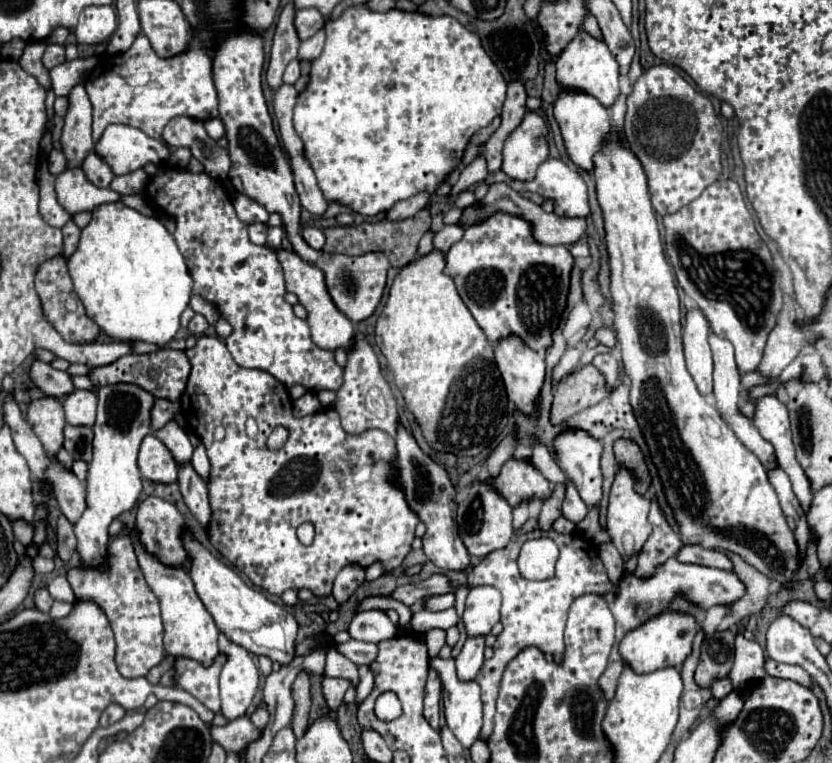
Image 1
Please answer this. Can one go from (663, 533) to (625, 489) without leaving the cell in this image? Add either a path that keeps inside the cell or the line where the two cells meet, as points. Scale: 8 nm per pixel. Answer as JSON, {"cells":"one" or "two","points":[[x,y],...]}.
{"cells":"two","points":[[638,553],[642,550],[652,532],[652,526],[648,519],[650,512],[649,496]]}

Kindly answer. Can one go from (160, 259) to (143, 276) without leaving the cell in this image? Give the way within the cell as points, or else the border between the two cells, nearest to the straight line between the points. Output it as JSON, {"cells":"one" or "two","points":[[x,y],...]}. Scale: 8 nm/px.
{"cells":"one","points":[[147,281]]}

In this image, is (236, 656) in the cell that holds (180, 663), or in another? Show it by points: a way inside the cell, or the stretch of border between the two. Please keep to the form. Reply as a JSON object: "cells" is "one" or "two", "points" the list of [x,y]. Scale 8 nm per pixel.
{"cells":"two","points":[[220,653],[224,657],[226,657],[226,662],[222,663],[218,683],[220,688],[221,699],[220,713]]}

